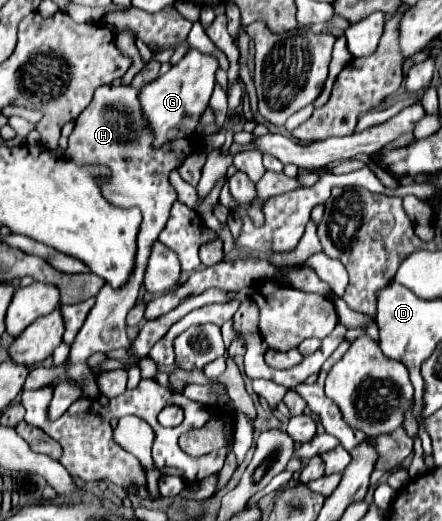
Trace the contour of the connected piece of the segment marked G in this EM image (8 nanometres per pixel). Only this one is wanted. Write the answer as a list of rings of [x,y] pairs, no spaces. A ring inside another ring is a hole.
[[[191,49],[165,75],[151,81],[149,85],[145,85],[139,91],[139,103],[141,103],[143,115],[155,137],[153,139],[155,149],[159,149],[161,145],[165,145],[169,141],[189,137],[195,131],[195,127],[209,103],[211,91],[215,87],[215,71],[217,71],[217,61],[213,57],[203,55],[197,49]]]

